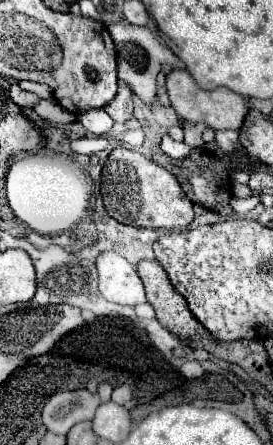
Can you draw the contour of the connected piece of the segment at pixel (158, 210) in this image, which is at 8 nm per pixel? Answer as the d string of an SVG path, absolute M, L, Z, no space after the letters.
M115 146L103 164L101 196L109 216L123 224L141 228L187 228L193 222L193 202L185 196L177 178L137 150L123 146Z

